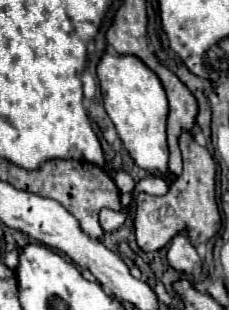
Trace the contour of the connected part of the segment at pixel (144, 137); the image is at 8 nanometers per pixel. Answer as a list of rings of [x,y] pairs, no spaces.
[[[104,50],[96,66],[96,76],[100,80],[104,108],[136,166],[150,172],[166,174],[168,172],[166,92],[158,76],[140,58],[130,54],[112,54],[108,50]]]

